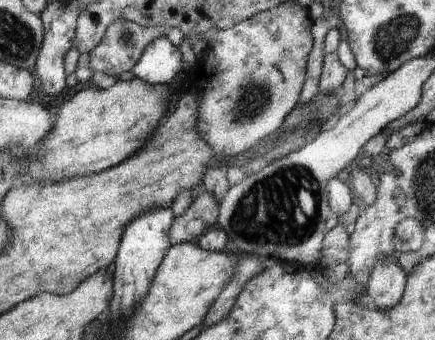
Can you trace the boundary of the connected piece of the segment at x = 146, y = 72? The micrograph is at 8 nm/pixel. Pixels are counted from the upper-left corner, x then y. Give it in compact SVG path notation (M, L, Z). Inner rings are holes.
M167 37L156 38L148 44L130 71L150 85L171 84L180 72L185 77L189 74L184 70L183 53L179 46L173 45Z

